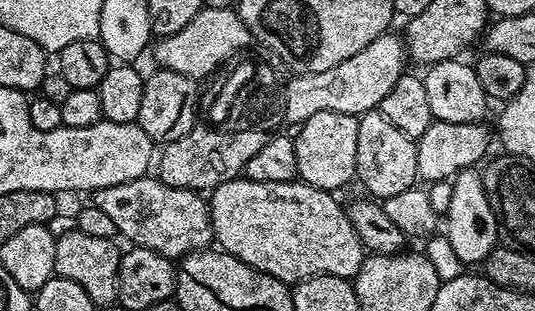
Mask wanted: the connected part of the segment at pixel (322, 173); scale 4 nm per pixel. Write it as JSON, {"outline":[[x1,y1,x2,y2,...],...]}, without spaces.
{"outline":[[324,111,315,113,303,122,299,137,293,141,297,158,297,174,300,182,337,193,340,187,354,182,357,173,357,150,359,149,358,116,347,113]]}

